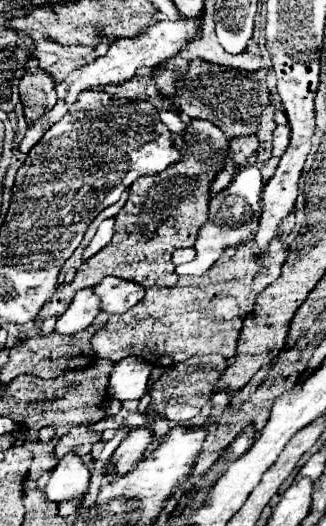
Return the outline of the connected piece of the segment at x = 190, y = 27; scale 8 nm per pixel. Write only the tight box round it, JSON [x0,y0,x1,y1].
[19,16,201,154]

